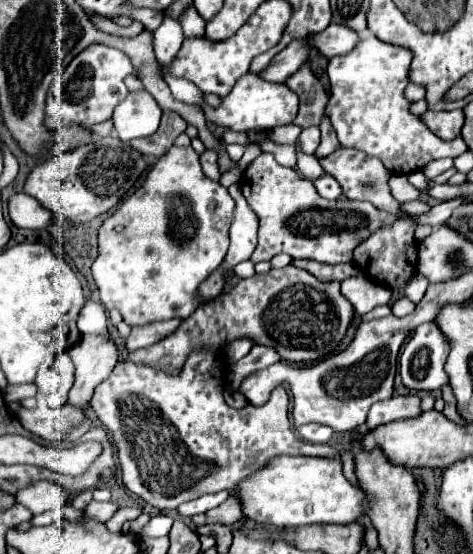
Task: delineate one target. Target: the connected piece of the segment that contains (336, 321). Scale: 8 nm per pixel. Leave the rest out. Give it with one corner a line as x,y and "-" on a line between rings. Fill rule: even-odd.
288,265
284,269
270,269
264,275
256,273
250,279
240,279
232,289
228,289
226,293
216,297
214,301
200,305
190,317
186,317
180,323
180,327
172,335
164,337
162,341
154,343
146,349
132,351
128,355
128,359
134,363
140,363
140,365
150,365
150,367
162,369
170,375
177,375
182,370
192,347
210,345
212,349
216,349
216,345
222,347
222,345
228,345
230,341
246,337
256,345
274,347
280,353
280,357
288,363
304,365
304,363
316,363
316,361
332,355
336,351
336,345
340,345
342,339
346,337
348,327
352,323
354,323
354,307
350,305
350,301
346,297
342,297
340,281
326,281
324,283
308,271
298,269
294,265

